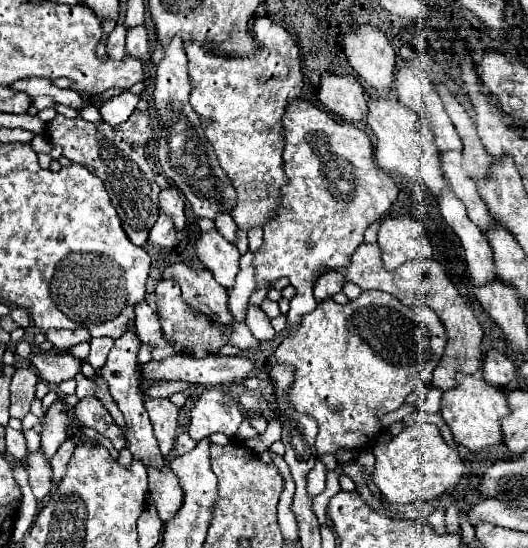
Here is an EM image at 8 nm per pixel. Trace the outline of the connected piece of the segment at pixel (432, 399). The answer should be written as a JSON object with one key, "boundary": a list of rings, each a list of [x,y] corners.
{"boundary":[[[435,387],[429,389],[430,393],[427,393],[427,405],[425,405],[425,411],[428,413],[439,413],[440,412],[440,403],[443,392]]]}

